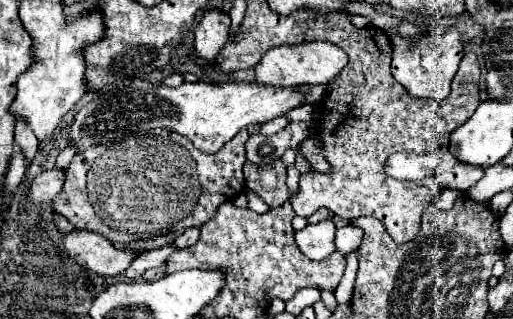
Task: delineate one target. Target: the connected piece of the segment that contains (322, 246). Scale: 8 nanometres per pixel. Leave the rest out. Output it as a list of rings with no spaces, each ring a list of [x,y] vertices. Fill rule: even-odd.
[[[296,215],[292,221],[292,227],[300,229],[294,233],[294,239],[296,239],[296,245],[300,247],[300,251],[304,251],[304,255],[308,255],[308,259],[322,261],[336,251],[336,247],[334,247],[336,225],[332,219],[324,219],[322,223],[312,225],[306,221],[306,217]]]

